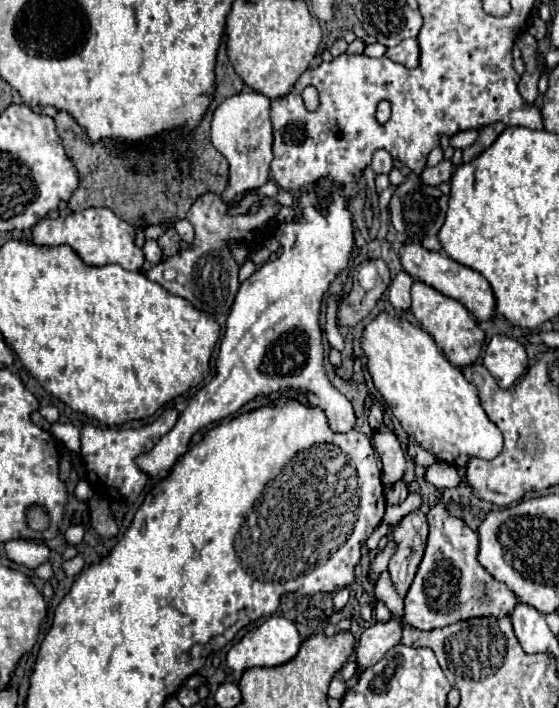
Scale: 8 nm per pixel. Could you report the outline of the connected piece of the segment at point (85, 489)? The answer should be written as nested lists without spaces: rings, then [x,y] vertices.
[[[78,480],[74,494],[76,494],[76,498],[78,498],[78,500],[88,502],[88,500],[92,498],[92,494],[94,494],[94,492],[92,492],[92,488],[90,488],[90,484],[88,484],[86,480]]]

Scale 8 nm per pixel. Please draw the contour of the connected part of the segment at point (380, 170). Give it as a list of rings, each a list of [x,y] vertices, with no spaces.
[[[376,150],[370,166],[372,166],[372,170],[376,174],[390,174],[390,170],[392,170],[392,156],[386,150]]]

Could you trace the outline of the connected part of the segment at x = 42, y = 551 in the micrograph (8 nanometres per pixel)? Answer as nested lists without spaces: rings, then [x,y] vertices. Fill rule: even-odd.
[[[10,540],[4,546],[6,556],[16,562],[22,564],[26,568],[38,568],[40,564],[50,560],[50,550],[48,546],[40,544],[40,542],[30,542],[30,540]]]

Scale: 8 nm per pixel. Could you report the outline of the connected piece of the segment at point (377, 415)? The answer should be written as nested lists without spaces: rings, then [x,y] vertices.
[[[377,401],[370,408],[368,421],[371,429],[384,428],[383,414]]]

